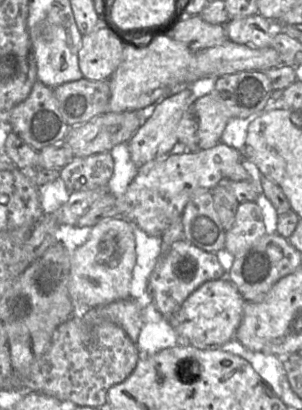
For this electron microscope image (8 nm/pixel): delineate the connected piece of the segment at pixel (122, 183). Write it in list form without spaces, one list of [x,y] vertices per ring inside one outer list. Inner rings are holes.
[[[128,142],[114,146],[110,154],[114,162],[114,170],[107,188],[110,194],[121,198],[138,172],[138,167],[131,159]]]

